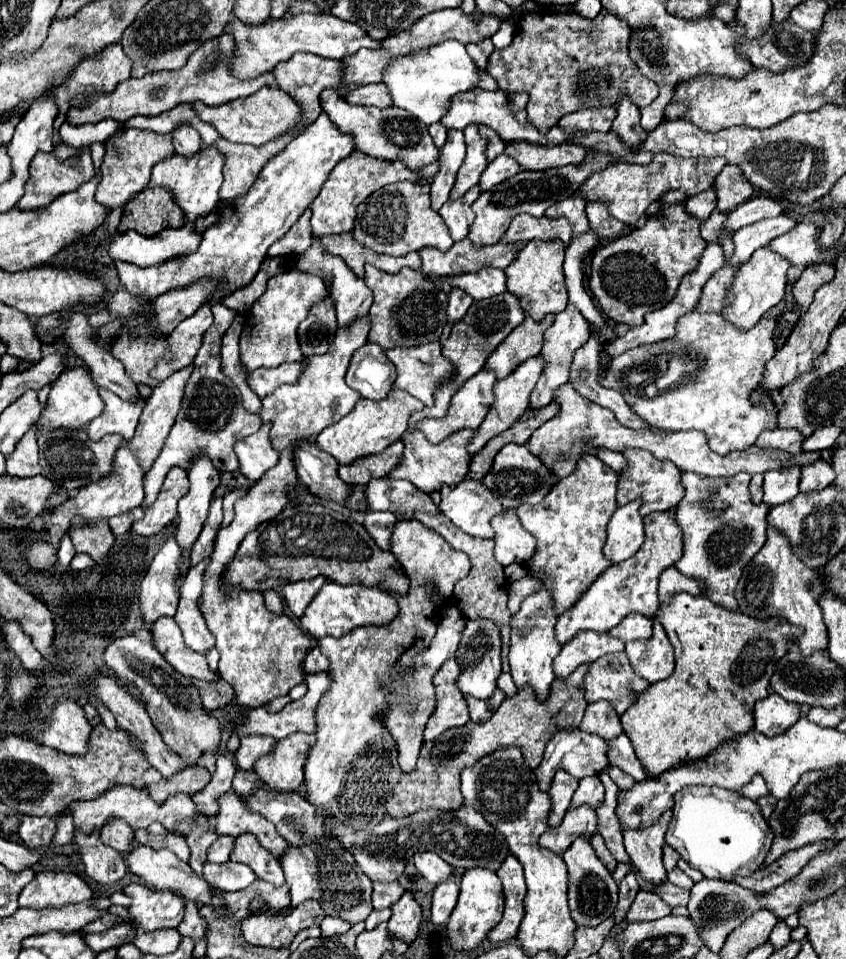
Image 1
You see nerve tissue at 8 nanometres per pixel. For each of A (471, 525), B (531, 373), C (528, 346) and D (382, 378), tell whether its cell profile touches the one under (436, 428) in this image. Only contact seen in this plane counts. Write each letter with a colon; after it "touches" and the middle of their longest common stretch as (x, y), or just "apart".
A: apart
B: touches (490, 406)
C: touches (493, 371)
D: apart

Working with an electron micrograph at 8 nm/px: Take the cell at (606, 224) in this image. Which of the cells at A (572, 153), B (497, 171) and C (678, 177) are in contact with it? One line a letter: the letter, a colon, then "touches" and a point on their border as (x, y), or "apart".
A: apart
B: apart
C: touches (608, 209)

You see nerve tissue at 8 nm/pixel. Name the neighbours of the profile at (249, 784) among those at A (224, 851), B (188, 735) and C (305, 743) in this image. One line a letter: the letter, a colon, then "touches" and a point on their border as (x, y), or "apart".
A: apart
B: apart
C: touches (258, 775)

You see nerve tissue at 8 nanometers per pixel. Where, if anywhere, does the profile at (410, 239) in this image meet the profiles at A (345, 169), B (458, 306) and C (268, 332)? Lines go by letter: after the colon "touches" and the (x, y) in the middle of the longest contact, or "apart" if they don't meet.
A: touches (374, 192)
B: apart
C: apart

